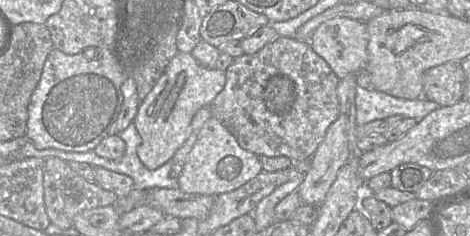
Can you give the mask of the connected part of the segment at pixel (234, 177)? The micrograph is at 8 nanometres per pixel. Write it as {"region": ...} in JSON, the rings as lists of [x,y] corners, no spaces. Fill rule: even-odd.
{"region":[[[211,117],[203,125],[187,155],[178,178],[178,188],[185,193],[216,197],[238,189],[262,171],[258,156],[241,148],[230,131]]]}

